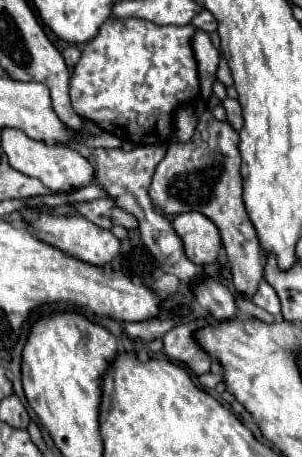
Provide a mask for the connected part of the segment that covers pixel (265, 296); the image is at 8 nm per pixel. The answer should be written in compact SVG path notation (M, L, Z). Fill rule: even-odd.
M260 280L258 284L258 290L256 294L252 296L252 302L264 310L268 310L270 314L274 316L280 316L280 300L278 300L278 294L276 290L266 282L266 280Z

